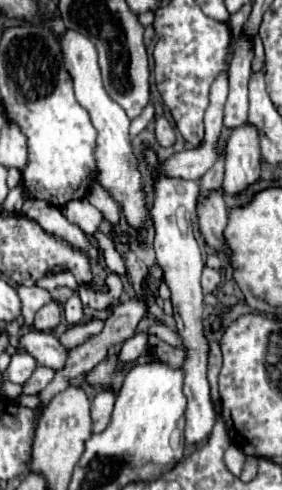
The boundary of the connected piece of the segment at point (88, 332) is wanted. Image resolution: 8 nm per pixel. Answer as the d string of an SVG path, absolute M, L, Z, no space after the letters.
M92 319L92 321L88 321L88 323L74 325L74 327L70 327L70 329L62 334L59 338L60 342L64 347L74 349L74 347L82 345L88 337L100 333L100 331L102 331L102 325L104 325L104 321L100 321L100 319Z

